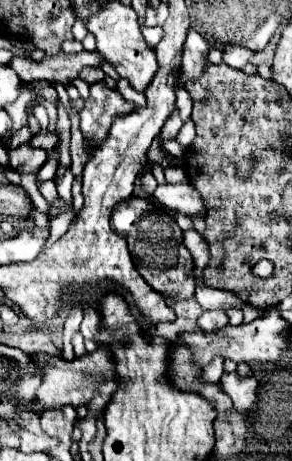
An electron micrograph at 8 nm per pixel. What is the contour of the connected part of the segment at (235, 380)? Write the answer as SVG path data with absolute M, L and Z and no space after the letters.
M223 373L221 375L223 391L233 399L233 405L241 413L249 413L251 405L257 401L257 379L255 377L241 377L237 373Z

